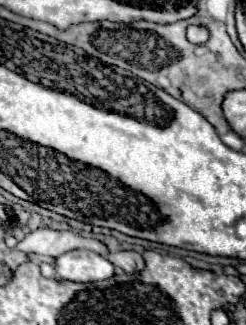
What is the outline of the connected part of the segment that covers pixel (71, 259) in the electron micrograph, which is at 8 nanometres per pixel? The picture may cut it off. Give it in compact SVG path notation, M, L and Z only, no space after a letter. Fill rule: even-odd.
M68 251L56 259L56 273L68 281L102 281L114 275L114 265L94 251Z

